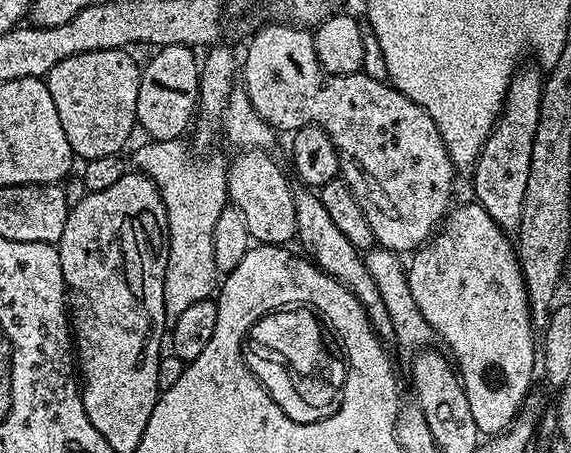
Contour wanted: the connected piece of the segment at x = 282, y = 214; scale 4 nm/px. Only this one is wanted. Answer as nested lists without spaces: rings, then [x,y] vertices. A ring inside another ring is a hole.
[[[242,149],[235,155],[238,156],[228,163],[226,194],[229,202],[244,213],[251,240],[258,245],[289,244],[298,234],[292,183],[286,180],[274,157],[265,151]]]

